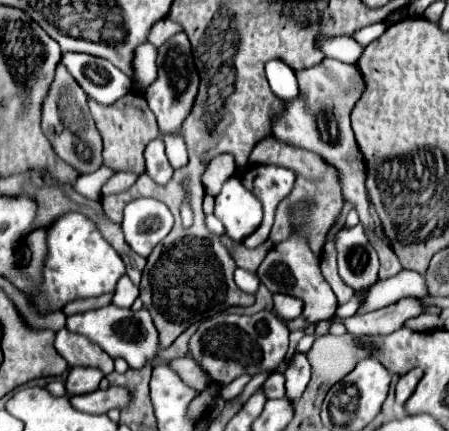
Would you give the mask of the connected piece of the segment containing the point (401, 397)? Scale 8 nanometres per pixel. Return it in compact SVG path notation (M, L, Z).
M413 368L403 378L399 378L399 382L395 386L395 402L403 406L409 400L409 396L415 392L415 388L417 388L421 378L423 378L423 370L421 368Z

